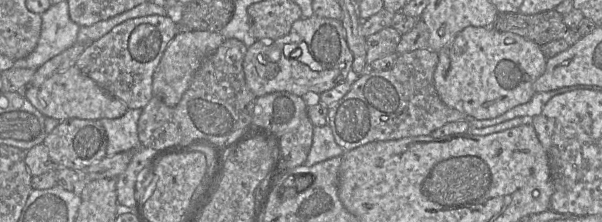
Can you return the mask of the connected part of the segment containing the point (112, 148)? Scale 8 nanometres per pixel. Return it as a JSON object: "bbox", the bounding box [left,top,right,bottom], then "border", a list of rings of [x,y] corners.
{"bbox":[98,109,142,157],"border":[[[128,109],[120,118],[98,120],[107,134],[106,157],[141,147],[138,136],[138,120],[142,111],[142,109]]]}

